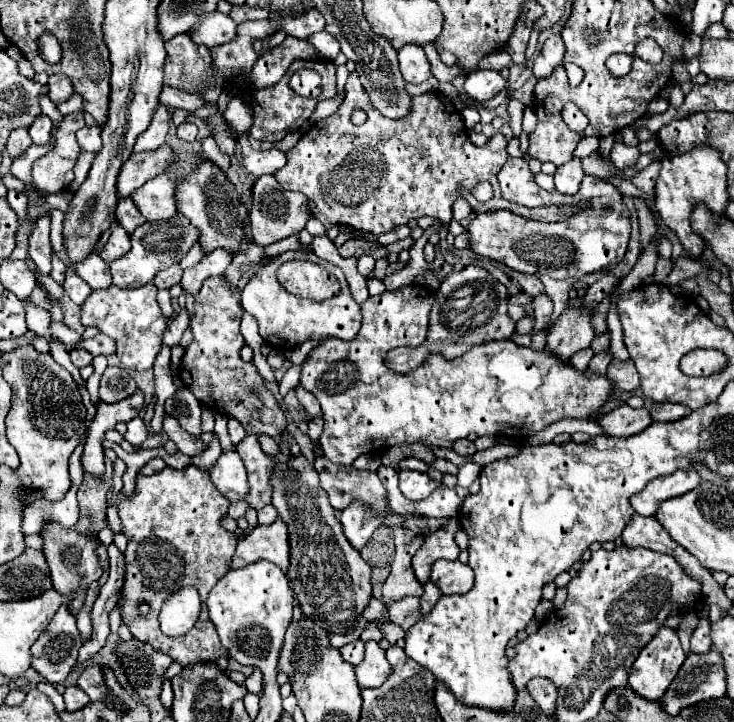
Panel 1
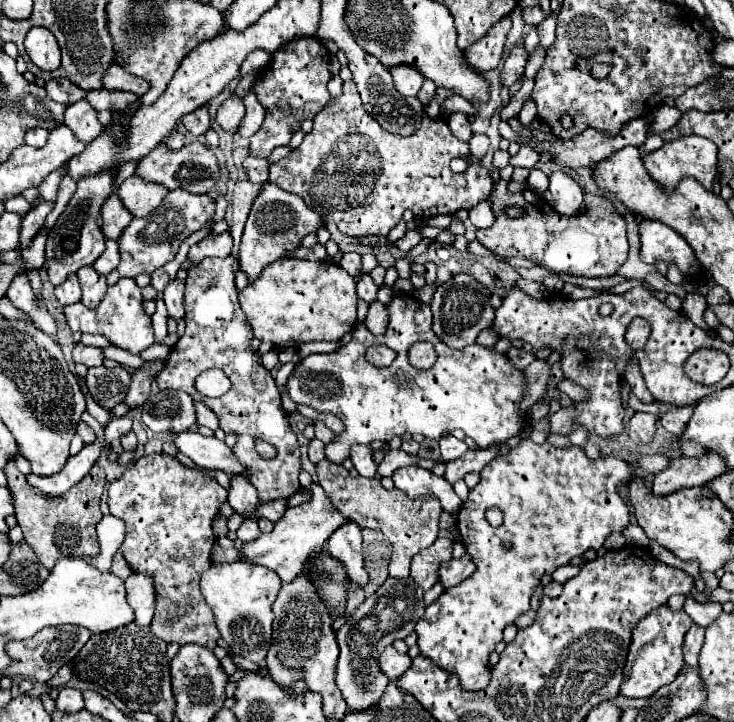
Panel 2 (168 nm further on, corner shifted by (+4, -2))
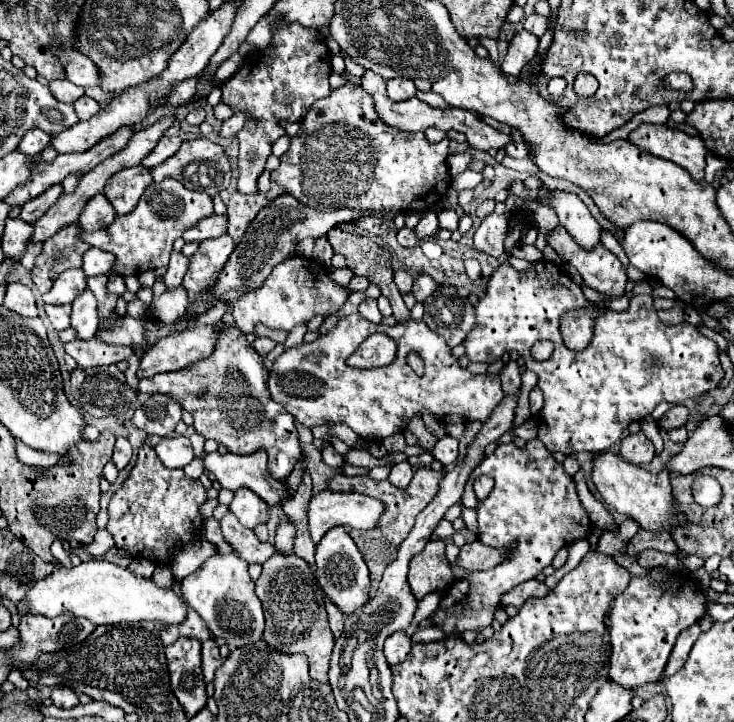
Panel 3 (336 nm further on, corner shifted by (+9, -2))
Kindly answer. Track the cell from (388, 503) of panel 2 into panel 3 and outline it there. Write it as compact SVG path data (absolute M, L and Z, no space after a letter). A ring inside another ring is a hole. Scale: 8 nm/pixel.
M421 468L415 472L413 476L413 482L405 488L405 490L397 490L391 482L383 480L383 482L377 482L369 476L357 476L357 478L349 478L349 476L335 476L329 480L329 490L339 490L339 492L361 492L361 494L367 494L367 496L373 496L377 500L381 500L385 504L385 514L381 516L381 522L379 522L379 530L385 534L385 538L393 544L393 546L399 546L407 534L411 532L413 524L415 524L415 518L417 514L435 498L437 494L437 486L441 482L441 478L445 476L445 470L433 470L433 468Z

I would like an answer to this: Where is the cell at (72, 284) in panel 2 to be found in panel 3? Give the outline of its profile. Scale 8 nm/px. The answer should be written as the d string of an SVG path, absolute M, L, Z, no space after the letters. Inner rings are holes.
M65 270L55 280L51 292L43 294L45 304L71 304L87 288L87 276L79 270Z

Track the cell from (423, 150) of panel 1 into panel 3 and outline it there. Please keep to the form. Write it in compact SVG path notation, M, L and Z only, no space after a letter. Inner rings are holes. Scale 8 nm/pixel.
M345 84L343 88L331 90L327 98L317 100L311 110L301 120L301 130L291 138L289 150L281 156L281 166L271 172L271 180L281 184L291 196L303 202L309 208L317 210L339 210L339 208L361 208L361 210L385 210L391 218L397 212L421 212L427 206L441 200L449 186L447 170L447 148L449 138L443 138L437 144L427 142L423 132L405 134L385 126L375 112L373 98L365 94L359 86Z

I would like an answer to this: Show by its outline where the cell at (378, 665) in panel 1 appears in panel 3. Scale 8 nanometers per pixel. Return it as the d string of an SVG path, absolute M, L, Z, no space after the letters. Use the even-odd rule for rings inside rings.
M393 632L387 640L385 640L385 656L387 662L391 666L395 666L397 662L405 660L409 650L411 650L411 636L407 636L405 632Z

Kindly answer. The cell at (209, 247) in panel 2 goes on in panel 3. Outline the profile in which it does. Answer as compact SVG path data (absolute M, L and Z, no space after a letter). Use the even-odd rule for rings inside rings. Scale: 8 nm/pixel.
M211 214L209 218L203 218L197 222L197 226L185 230L183 240L185 242L203 242L207 238L217 238L227 232L227 216L225 214Z

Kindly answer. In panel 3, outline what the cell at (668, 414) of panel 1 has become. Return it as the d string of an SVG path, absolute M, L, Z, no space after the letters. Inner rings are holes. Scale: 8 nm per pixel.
M673 406L671 410L667 410L661 420L659 420L659 428L663 430L669 430L669 428L679 428L679 426L685 426L689 418L689 410L685 406Z

